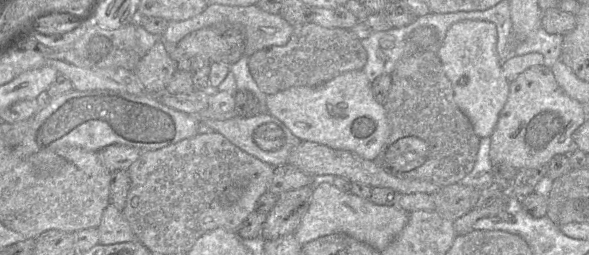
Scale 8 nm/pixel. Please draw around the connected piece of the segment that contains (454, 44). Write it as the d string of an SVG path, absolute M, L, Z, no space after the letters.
M463 20L450 26L436 53L452 84L456 104L468 117L480 138L491 136L509 95L510 82L503 74L496 43L497 28L494 23Z

